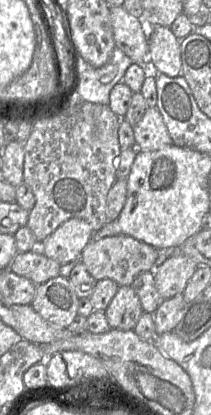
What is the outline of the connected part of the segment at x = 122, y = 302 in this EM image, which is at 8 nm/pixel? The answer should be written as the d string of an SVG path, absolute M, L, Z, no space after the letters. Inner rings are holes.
M131 286L119 289L104 310L111 329L133 330L144 313L140 299Z

